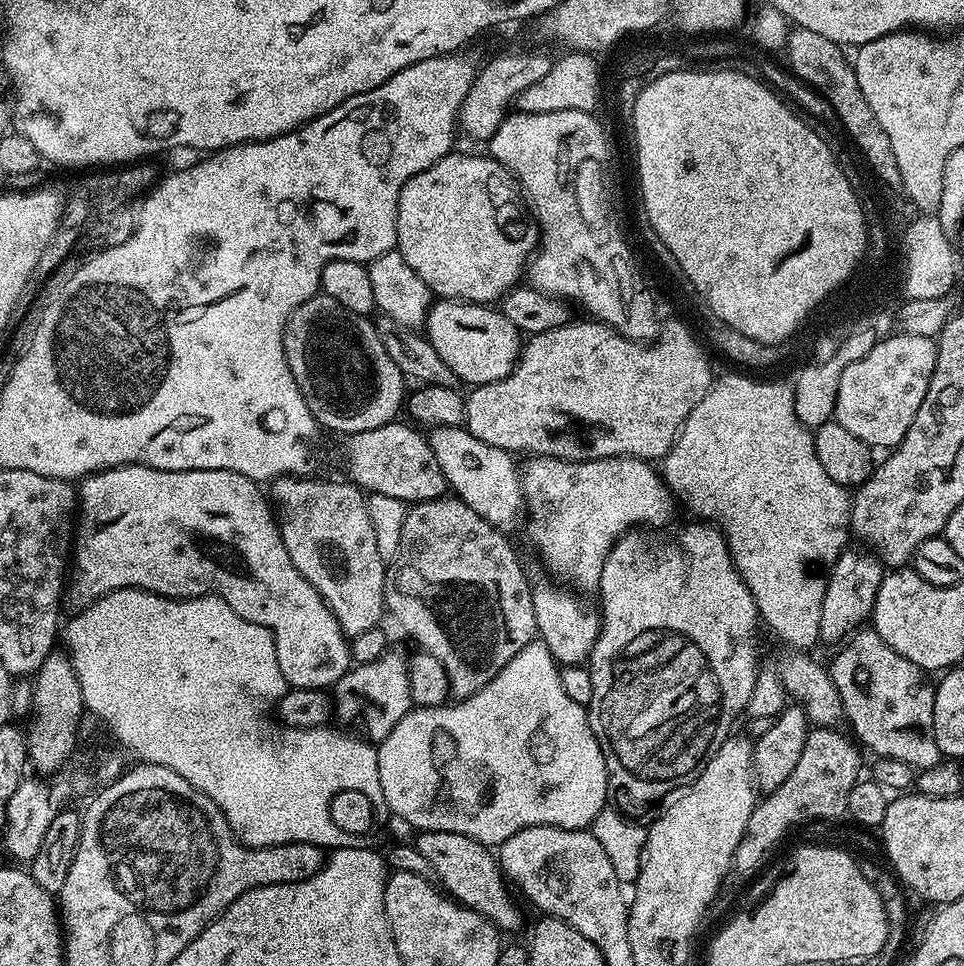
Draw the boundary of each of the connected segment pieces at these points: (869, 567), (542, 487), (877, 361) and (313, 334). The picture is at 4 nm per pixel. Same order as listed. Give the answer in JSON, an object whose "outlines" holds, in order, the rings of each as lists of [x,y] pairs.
{"outlines":[[[[846,550],[838,558],[838,562],[828,574],[828,585],[826,586],[826,598],[822,598],[822,622],[820,623],[820,640],[836,640],[843,641],[852,635],[861,627],[860,624],[869,619],[872,615],[872,607],[876,601],[878,594],[878,586],[882,586],[886,575],[885,565],[880,563],[880,557],[868,550],[859,550],[860,552],[852,552]]],[[[533,456],[525,459],[523,468],[519,469],[520,473],[520,489],[524,495],[524,507],[526,509],[526,524],[528,520],[528,528],[532,531],[532,544],[536,547],[536,552],[540,555],[540,560],[553,572],[555,579],[560,582],[567,582],[569,585],[581,584],[586,591],[595,593],[600,587],[600,575],[602,574],[602,566],[608,557],[608,551],[612,549],[613,544],[619,536],[624,535],[633,526],[664,526],[668,519],[672,516],[672,504],[674,505],[674,497],[668,491],[668,485],[664,482],[664,477],[659,471],[656,472],[651,463],[646,460],[639,460],[633,456],[607,456],[601,460],[559,460],[553,456]]],[[[895,335],[885,340],[877,339],[861,360],[855,360],[846,366],[846,370],[842,370],[842,378],[838,382],[835,423],[850,430],[854,438],[862,438],[862,442],[866,442],[873,450],[894,449],[902,442],[902,438],[906,438],[906,430],[910,430],[910,422],[914,422],[914,414],[918,406],[922,406],[922,398],[926,398],[936,365],[936,340],[933,337]]],[[[317,294],[290,314],[284,331],[284,353],[317,425],[351,434],[391,424],[402,412],[406,377],[386,354],[375,323],[338,306],[334,298]]]]}

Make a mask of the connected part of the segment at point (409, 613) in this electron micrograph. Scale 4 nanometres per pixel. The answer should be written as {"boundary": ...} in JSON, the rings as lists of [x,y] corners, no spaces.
{"boundary":[[[445,494],[439,500],[427,500],[409,507],[406,518],[402,522],[402,538],[398,542],[398,550],[384,573],[384,607],[387,615],[393,616],[400,623],[401,630],[406,635],[413,636],[420,643],[417,645],[423,651],[434,654],[434,658],[438,658],[438,662],[442,662],[448,679],[448,691],[456,700],[465,700],[468,696],[478,694],[478,690],[482,690],[482,686],[486,686],[490,682],[490,678],[494,678],[498,674],[498,670],[502,670],[502,666],[506,666],[506,662],[510,662],[510,658],[514,658],[514,654],[518,654],[518,650],[522,650],[522,646],[526,646],[538,636],[534,618],[534,602],[532,601],[532,584],[530,579],[528,580],[527,574],[524,573],[524,568],[520,565],[520,560],[516,557],[511,542],[504,536],[507,535],[486,518],[482,518],[482,514],[474,514],[474,510],[470,510],[470,506],[466,506],[466,502],[457,500],[455,495]]]}

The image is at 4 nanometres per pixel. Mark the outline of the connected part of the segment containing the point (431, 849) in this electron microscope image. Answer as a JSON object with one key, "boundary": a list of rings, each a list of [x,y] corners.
{"boundary":[[[450,830],[417,831],[414,843],[416,849],[434,866],[439,887],[453,900],[466,908],[482,914],[501,933],[512,932],[520,924],[520,908],[516,905],[513,889],[506,879],[495,855],[487,847],[466,834],[450,834]]]}

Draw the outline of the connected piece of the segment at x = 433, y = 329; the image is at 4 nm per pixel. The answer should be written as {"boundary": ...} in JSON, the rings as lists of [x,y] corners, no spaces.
{"boundary":[[[443,298],[437,299],[428,309],[423,331],[427,335],[430,346],[434,346],[434,350],[438,350],[442,362],[446,362],[446,366],[450,366],[450,370],[454,370],[457,381],[464,383],[465,380],[468,386],[489,384],[506,378],[514,370],[516,361],[520,359],[522,333],[516,329],[514,322],[510,322],[510,318],[504,316],[503,311],[496,309],[495,312],[494,309],[495,307],[487,304],[470,304],[467,300]]]}

